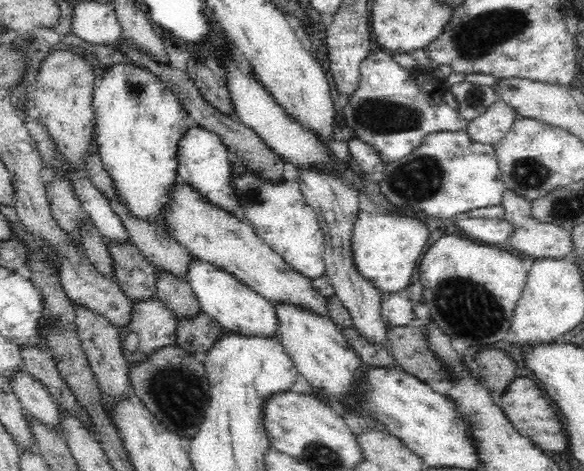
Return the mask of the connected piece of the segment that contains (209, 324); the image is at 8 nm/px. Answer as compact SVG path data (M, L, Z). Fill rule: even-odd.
M201 311L195 318L178 321L176 345L193 355L203 357L215 346L219 338L227 336L229 332L230 330L223 328Z

